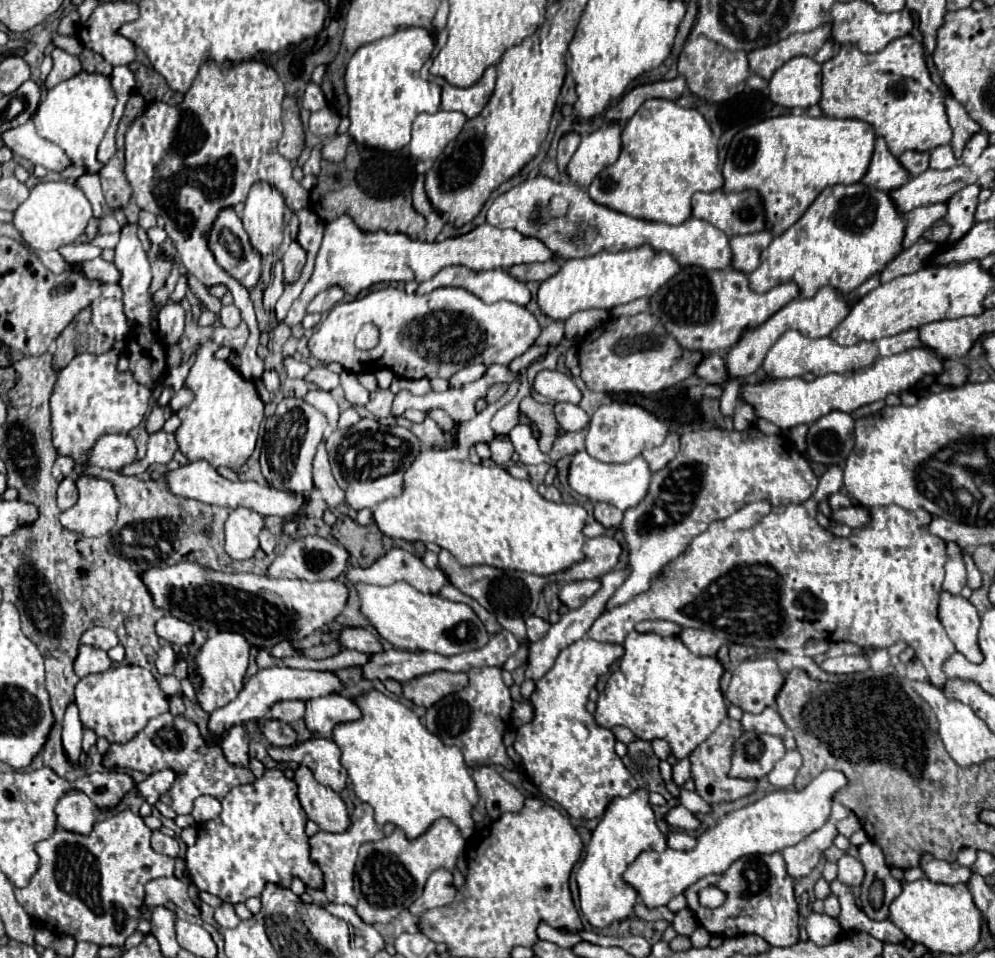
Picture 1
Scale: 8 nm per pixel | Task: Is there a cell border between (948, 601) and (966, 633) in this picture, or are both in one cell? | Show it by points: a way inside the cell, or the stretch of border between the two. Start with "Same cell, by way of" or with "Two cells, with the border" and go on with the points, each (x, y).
Same cell, by way of (952, 618)

